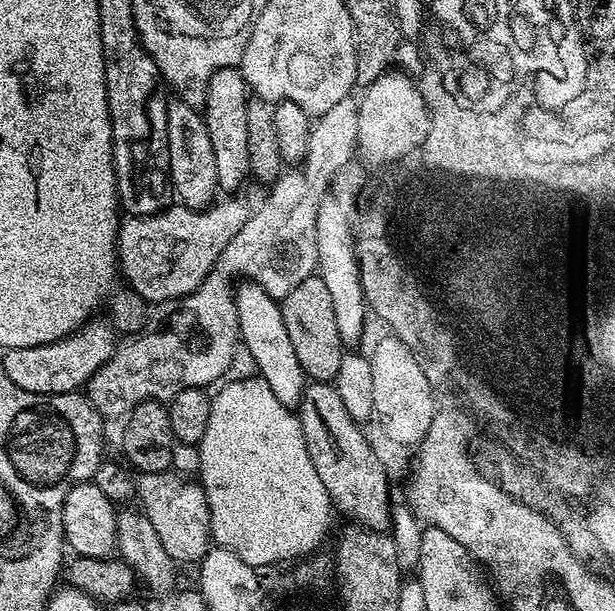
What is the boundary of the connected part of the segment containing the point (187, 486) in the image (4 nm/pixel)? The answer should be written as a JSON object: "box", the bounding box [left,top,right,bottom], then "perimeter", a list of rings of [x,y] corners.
{"box":[136,470,213,564],"perimeter":[[[168,470],[137,473],[136,495],[142,512],[154,524],[154,532],[158,532],[158,540],[162,540],[162,548],[170,552],[177,564],[184,562],[199,563],[213,545],[212,521],[208,496],[199,481],[191,482],[180,474],[172,474]]]}

